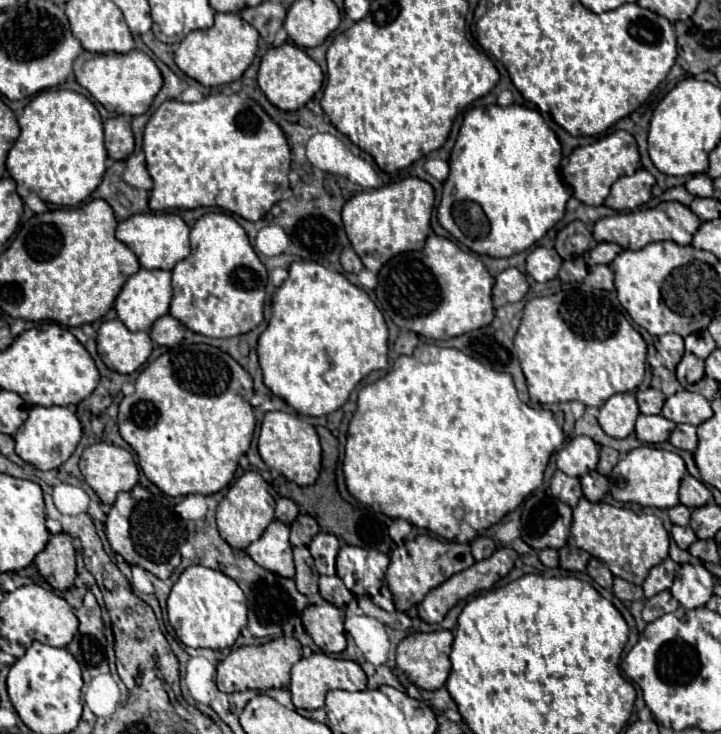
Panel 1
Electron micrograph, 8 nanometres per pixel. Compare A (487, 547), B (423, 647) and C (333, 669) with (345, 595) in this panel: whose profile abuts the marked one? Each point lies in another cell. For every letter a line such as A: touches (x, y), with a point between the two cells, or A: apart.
A: apart
B: apart
C: apart

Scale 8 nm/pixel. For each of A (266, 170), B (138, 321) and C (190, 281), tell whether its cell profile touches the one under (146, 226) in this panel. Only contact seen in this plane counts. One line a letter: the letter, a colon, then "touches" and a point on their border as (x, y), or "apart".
A: touches (166, 211)
B: touches (155, 268)
C: touches (190, 250)

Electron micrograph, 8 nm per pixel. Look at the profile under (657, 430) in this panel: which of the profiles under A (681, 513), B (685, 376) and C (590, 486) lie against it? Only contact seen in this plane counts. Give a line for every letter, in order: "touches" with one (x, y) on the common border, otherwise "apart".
A: apart
B: apart
C: apart

